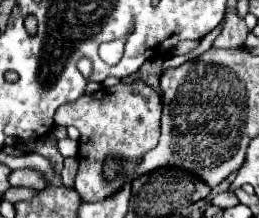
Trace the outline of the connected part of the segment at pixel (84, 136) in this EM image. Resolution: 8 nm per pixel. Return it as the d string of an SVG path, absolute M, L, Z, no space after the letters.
M143 82L115 84L93 94L83 94L75 102L63 104L55 112L55 124L75 126L79 130L79 172L75 190L81 202L97 202L117 194L133 176L145 152L159 142L161 98Z

